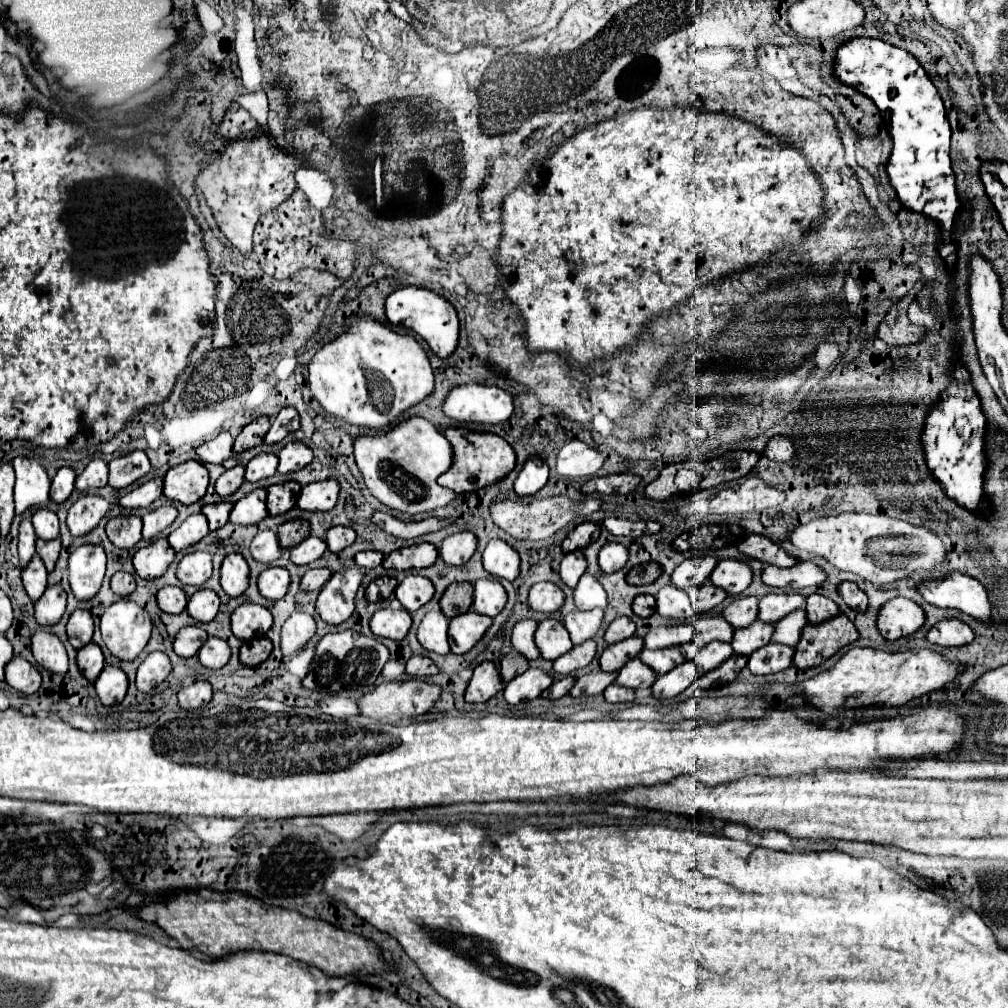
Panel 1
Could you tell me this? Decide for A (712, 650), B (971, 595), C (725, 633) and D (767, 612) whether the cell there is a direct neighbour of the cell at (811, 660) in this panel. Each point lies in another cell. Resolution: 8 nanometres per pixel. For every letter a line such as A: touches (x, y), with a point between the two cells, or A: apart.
A: apart
B: apart
C: apart
D: apart

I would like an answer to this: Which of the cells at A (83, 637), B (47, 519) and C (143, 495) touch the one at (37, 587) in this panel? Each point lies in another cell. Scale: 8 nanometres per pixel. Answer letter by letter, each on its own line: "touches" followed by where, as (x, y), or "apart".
A: apart
B: apart
C: apart

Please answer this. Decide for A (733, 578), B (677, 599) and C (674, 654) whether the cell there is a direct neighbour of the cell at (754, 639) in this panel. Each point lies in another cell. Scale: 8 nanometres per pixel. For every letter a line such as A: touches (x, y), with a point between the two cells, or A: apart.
A: apart
B: apart
C: apart

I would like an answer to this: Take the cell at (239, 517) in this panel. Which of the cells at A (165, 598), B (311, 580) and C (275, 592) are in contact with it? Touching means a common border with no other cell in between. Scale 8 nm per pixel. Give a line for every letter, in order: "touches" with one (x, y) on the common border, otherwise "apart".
A: apart
B: apart
C: apart

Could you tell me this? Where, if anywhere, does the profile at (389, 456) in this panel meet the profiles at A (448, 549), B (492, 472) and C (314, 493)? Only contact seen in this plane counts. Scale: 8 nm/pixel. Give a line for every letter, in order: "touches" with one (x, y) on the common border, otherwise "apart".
A: apart
B: touches (451, 463)
C: apart

